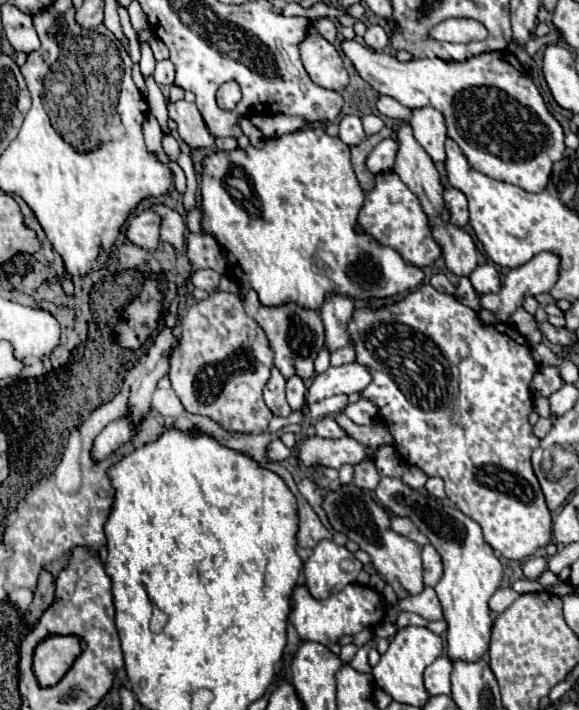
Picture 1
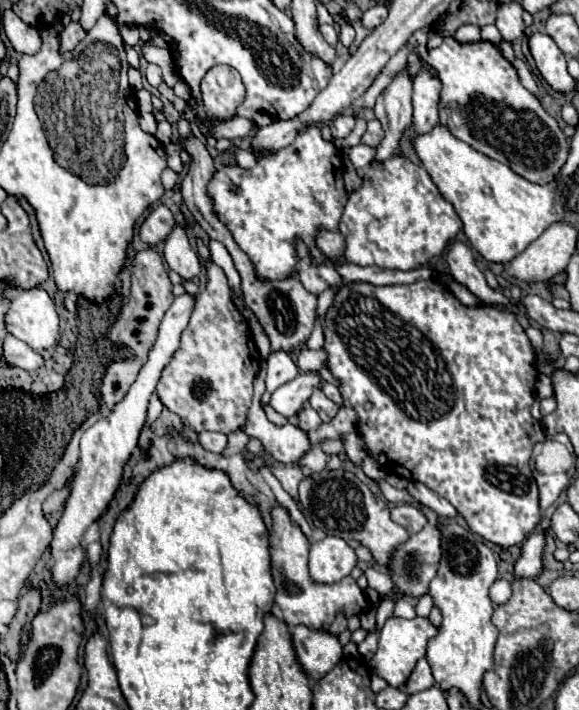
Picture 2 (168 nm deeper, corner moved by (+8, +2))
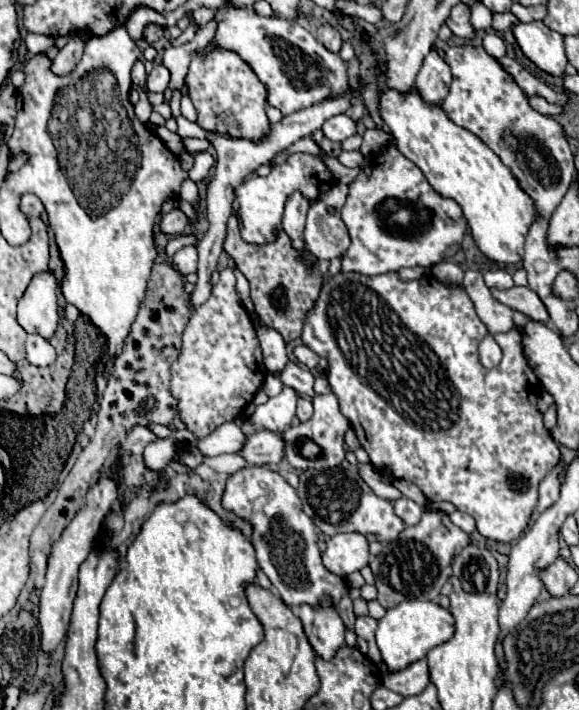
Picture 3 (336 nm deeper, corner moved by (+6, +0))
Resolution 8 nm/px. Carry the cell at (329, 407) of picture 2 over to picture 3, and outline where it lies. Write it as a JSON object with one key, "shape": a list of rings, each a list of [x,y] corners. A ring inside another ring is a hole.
{"shape":[[[288,363],[286,369],[278,375],[282,379],[284,385],[296,389],[298,393],[304,393],[308,397],[316,397],[316,391],[314,391],[314,375],[308,371],[308,369],[302,369],[300,365],[296,363]]]}

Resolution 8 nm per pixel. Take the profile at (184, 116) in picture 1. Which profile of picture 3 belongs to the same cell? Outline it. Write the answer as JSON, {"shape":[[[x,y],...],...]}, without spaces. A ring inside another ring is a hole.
{"shape":[[[230,215],[228,223],[226,223],[224,251],[234,259],[236,267],[250,281],[252,301],[254,301],[256,315],[260,317],[260,321],[266,327],[276,329],[284,337],[286,343],[300,339],[302,327],[306,323],[306,315],[314,309],[314,303],[318,301],[318,295],[322,289],[322,277],[328,269],[328,261],[318,261],[316,269],[308,271],[308,267],[304,263],[300,263],[298,253],[292,249],[290,239],[284,231],[280,231],[278,239],[270,245],[244,243],[240,237],[240,231],[238,231],[236,215]]]}

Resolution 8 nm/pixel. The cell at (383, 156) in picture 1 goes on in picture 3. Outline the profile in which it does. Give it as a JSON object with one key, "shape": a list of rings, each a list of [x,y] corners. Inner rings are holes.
{"shape":[[[342,151],[338,161],[346,167],[360,167],[364,163],[364,155],[360,151]]]}

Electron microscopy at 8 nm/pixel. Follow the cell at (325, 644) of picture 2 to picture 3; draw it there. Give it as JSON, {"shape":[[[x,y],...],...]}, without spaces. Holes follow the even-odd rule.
{"shape":[[[328,603],[326,609],[316,609],[310,605],[302,605],[294,609],[294,615],[300,617],[304,625],[304,633],[314,649],[314,653],[322,659],[332,659],[340,647],[344,647],[346,627],[338,615],[338,611]]]}

